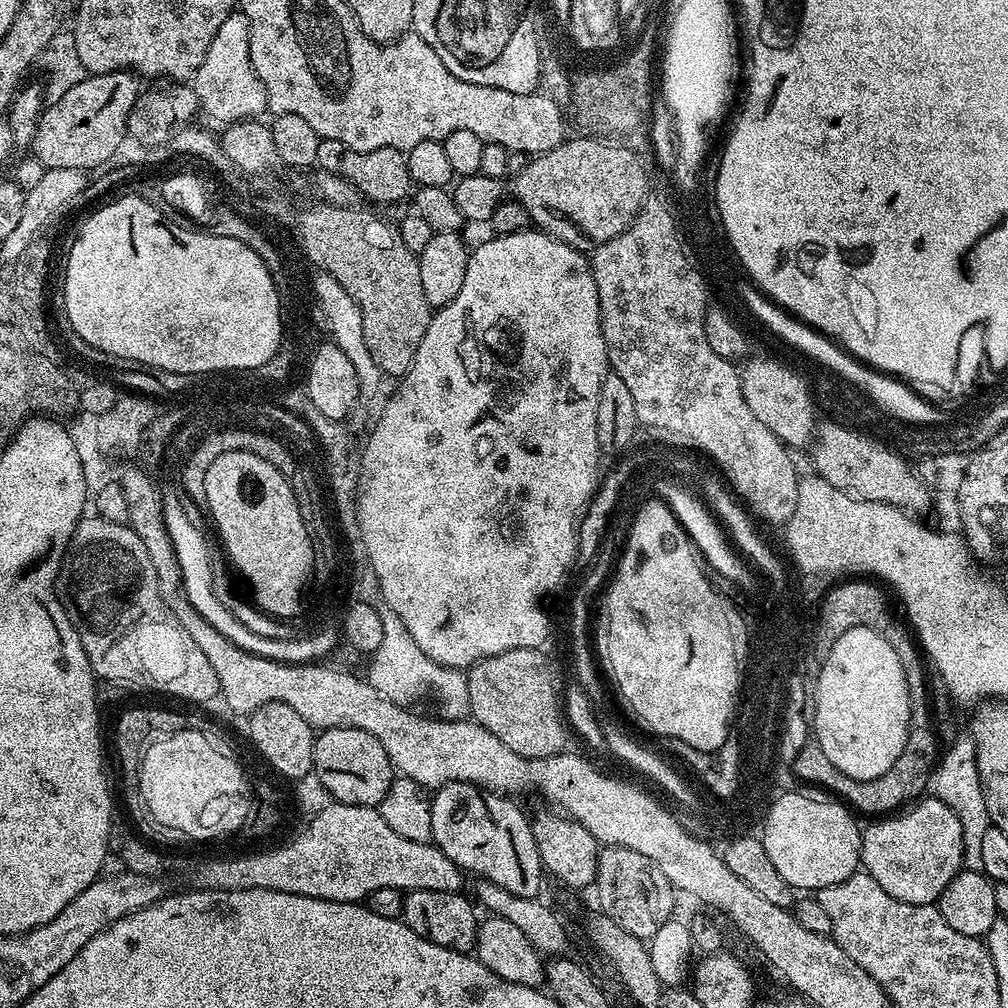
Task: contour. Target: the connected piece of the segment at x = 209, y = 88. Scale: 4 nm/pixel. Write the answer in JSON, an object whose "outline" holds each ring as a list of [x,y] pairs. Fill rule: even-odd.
{"outline":[[[232,11],[218,26],[218,34],[214,34],[214,42],[210,42],[210,50],[206,50],[206,58],[202,58],[202,66],[196,71],[194,87],[202,112],[221,120],[221,125],[255,120],[268,112],[266,86],[262,86],[262,78],[258,78],[250,62],[250,22],[243,12]]]}

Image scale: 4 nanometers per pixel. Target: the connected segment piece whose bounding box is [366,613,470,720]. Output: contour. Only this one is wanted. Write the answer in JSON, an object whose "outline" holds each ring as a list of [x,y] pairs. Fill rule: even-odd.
{"outline":[[[385,613],[386,630],[384,640],[376,652],[371,653],[366,671],[366,679],[382,698],[390,698],[390,702],[412,706],[415,700],[432,695],[440,700],[439,715],[446,720],[463,720],[469,715],[470,690],[467,675],[459,668],[447,668],[443,662],[431,660],[427,652],[420,649],[420,644],[412,644],[408,633],[394,619],[393,614]]]}

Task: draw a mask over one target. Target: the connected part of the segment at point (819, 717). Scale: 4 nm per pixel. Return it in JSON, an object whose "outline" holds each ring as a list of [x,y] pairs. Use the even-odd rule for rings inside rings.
{"outline":[[[851,628],[846,630],[830,645],[829,656],[821,668],[816,684],[816,713],[810,716],[810,724],[816,727],[815,743],[822,746],[822,754],[855,780],[877,780],[902,754],[908,741],[908,727],[912,711],[908,693],[909,675],[904,671],[902,662],[892,643],[884,633],[875,632],[872,628]]]}

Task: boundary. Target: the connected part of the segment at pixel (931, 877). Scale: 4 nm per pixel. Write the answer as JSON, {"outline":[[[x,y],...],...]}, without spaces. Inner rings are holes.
{"outline":[[[935,798],[924,799],[917,799],[911,807],[899,814],[892,814],[887,818],[880,818],[869,823],[872,825],[869,828],[865,827],[860,837],[860,858],[863,871],[874,877],[878,886],[886,890],[886,894],[911,904],[936,904],[942,890],[954,879],[957,872],[961,871],[964,863],[962,822],[958,822],[958,814],[954,814],[954,810],[946,806],[946,802]]]}

